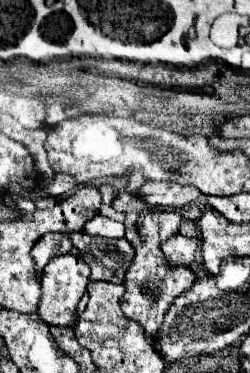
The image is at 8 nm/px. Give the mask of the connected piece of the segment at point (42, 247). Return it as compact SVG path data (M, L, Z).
M55 232L55 234L45 234L43 238L39 238L39 242L35 244L35 248L31 250L31 256L35 258L37 270L41 272L43 266L57 254L67 254L71 252L71 234L63 234L63 232Z

